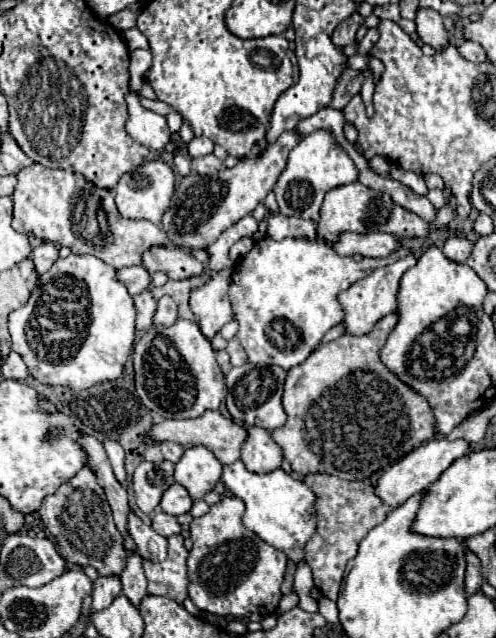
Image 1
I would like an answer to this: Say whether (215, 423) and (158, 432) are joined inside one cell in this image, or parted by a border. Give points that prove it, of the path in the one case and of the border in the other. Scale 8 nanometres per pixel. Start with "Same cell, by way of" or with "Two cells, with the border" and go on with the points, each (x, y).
Same cell, by way of (192, 432)

